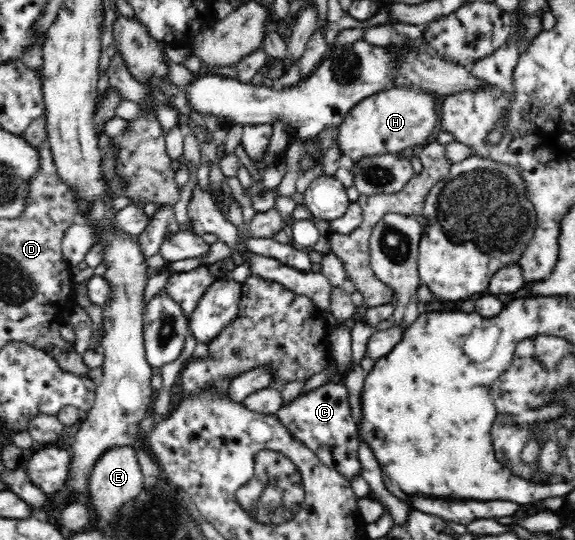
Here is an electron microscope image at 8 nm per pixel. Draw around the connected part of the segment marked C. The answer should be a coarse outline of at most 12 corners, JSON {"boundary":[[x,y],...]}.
{"boundary":[[323,384],[276,416],[327,467],[361,475],[344,385]]}

